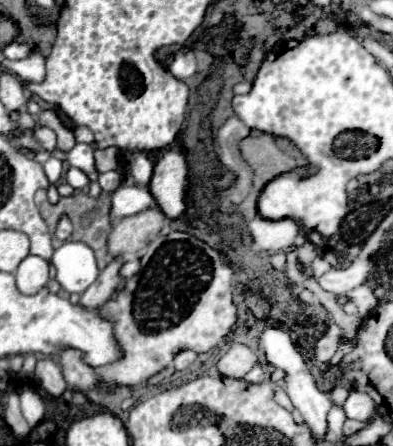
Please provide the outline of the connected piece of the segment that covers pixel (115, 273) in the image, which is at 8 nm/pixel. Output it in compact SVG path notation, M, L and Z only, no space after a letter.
M117 257L113 259L97 277L97 281L81 295L81 305L85 307L101 307L115 291L117 291L117 285L121 281L121 275L119 275L119 269L123 267L123 259Z

